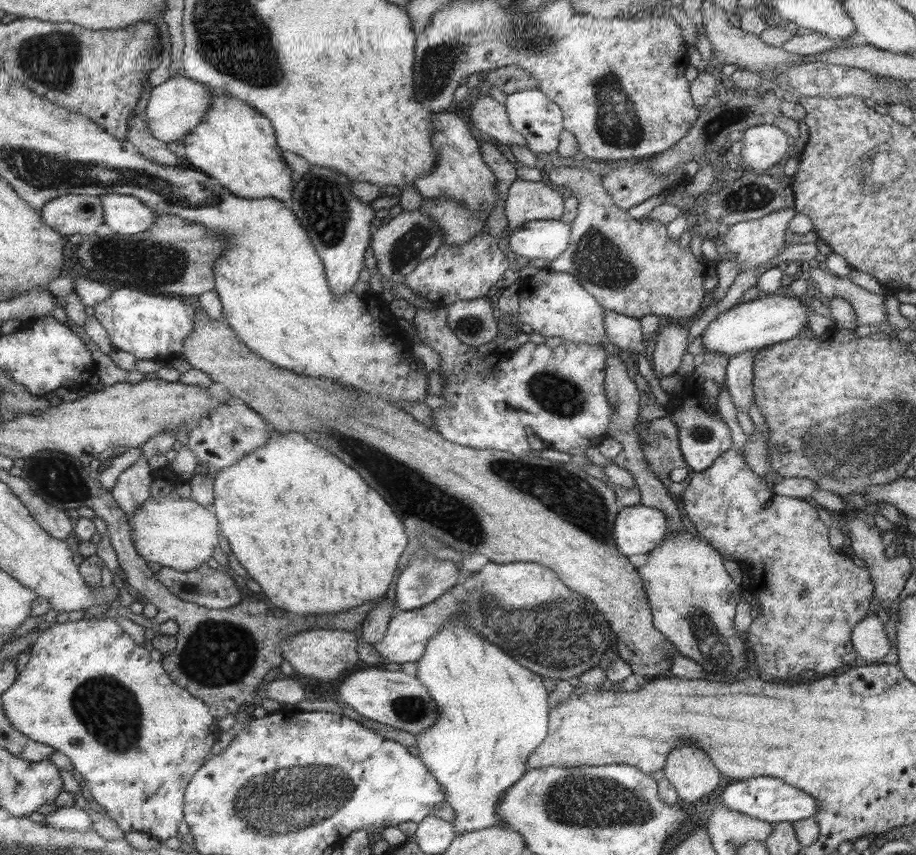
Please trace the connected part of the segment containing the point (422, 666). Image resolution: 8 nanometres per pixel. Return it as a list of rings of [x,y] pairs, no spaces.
[[[453,616],[453,619],[449,621],[449,623],[445,623],[445,627],[443,629],[439,630],[437,634],[435,634],[435,637],[432,637],[430,641],[427,642],[426,645],[426,651],[422,655],[422,658],[415,662],[416,663],[416,671],[415,671],[415,678],[419,680],[423,684],[423,686],[426,687],[427,694],[431,695],[432,698],[435,701],[435,704],[438,706],[438,719],[435,721],[435,724],[431,726],[431,728],[428,728],[427,730],[424,730],[422,733],[417,734],[417,739],[415,743],[415,747],[418,749],[418,759],[422,760],[422,763],[426,765],[427,770],[430,771],[432,775],[437,779],[437,781],[440,783],[442,790],[445,791],[445,801],[446,803],[452,808],[453,810],[453,818],[452,818],[452,824],[454,825],[454,834],[455,836],[458,836],[459,834],[467,833],[467,832],[473,832],[475,830],[483,830],[486,829],[489,826],[500,826],[505,824],[502,824],[500,821],[500,818],[498,817],[498,802],[500,801],[500,798],[504,796],[504,793],[507,789],[509,789],[511,786],[515,784],[519,780],[519,777],[522,777],[523,774],[526,773],[527,765],[526,762],[529,760],[529,757],[534,753],[536,749],[540,745],[542,745],[542,741],[545,740],[546,734],[549,732],[549,706],[547,705],[547,693],[545,693],[545,687],[543,687],[543,683],[541,683],[541,676],[534,674],[533,671],[527,670],[526,667],[523,667],[517,660],[514,658],[511,658],[511,656],[505,654],[502,652],[501,648],[495,647],[495,644],[487,642],[486,639],[483,639],[482,636],[478,634],[478,632],[475,632],[474,628],[471,628],[470,624],[467,623],[467,619],[465,619],[465,616]]]

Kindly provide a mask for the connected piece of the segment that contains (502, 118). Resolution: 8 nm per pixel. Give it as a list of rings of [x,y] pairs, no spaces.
[[[487,96],[474,100],[470,107],[471,122],[475,129],[492,136],[495,141],[510,147],[526,147],[525,138],[509,124],[503,103]]]

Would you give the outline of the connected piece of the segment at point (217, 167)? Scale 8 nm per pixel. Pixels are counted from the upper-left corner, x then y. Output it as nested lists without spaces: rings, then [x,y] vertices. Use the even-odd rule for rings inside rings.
[[[213,92],[210,96],[210,108],[207,110],[202,121],[190,131],[183,140],[185,148],[185,159],[196,171],[211,176],[229,194],[237,195],[238,198],[273,198],[287,205],[287,200],[292,198],[291,172],[281,160],[281,150],[275,146],[276,135],[273,136],[274,128],[269,124],[270,119],[262,115],[254,107],[249,106],[246,102],[233,98],[230,94],[219,92],[215,95]]]

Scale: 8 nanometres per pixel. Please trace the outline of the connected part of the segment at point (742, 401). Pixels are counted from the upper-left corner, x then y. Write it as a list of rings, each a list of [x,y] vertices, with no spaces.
[[[744,350],[742,353],[729,357],[724,372],[724,383],[734,408],[746,414],[754,398],[752,393],[754,355],[755,352],[752,350]]]

